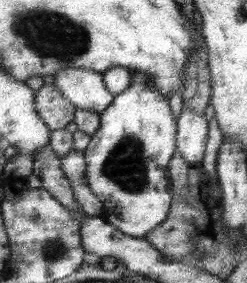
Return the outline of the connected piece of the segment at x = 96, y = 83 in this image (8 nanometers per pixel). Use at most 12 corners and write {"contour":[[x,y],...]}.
{"contour":[[64,68],[51,74],[77,109],[99,114],[114,100],[102,73]]}

